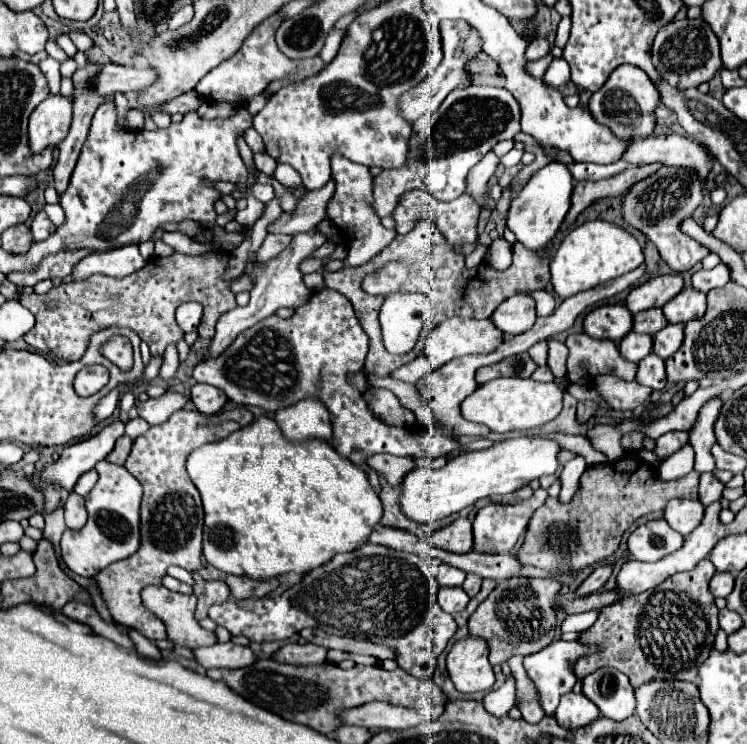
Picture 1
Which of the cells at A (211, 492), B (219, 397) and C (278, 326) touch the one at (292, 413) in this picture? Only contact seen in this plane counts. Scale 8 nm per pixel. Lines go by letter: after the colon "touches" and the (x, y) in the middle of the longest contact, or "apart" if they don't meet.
A: touches (294, 441)
B: apart
C: touches (322, 404)

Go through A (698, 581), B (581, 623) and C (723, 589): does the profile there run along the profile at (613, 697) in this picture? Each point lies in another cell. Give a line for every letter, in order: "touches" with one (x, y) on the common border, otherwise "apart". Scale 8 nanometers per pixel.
A: touches (615, 669)
B: apart
C: apart

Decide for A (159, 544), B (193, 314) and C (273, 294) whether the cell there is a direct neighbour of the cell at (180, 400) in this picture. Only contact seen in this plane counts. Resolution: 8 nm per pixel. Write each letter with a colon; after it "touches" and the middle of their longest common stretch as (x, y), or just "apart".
A: touches (169, 416)
B: apart
C: apart

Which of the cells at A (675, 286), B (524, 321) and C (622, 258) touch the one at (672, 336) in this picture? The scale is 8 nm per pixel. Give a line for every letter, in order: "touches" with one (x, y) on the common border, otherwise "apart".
A: apart
B: apart
C: apart

